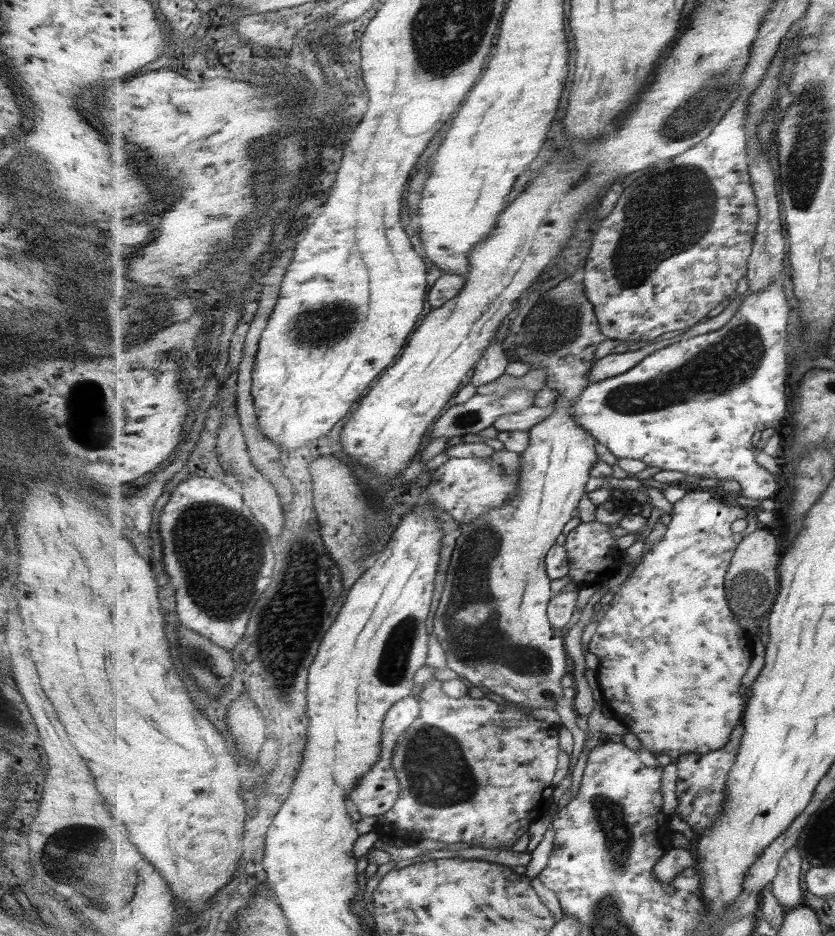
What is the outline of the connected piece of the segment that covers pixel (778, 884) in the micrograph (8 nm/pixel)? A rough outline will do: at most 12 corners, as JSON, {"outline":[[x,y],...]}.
{"outline":[[799,848],[781,859],[771,890],[785,910],[803,905]]}

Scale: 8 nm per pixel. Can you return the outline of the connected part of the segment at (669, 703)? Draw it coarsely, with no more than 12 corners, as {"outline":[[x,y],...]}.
{"outline":[[713,488],[613,596],[602,702],[671,759],[728,744],[753,638],[726,596],[765,526]]}

